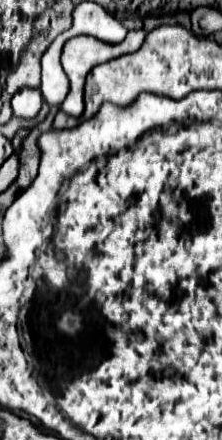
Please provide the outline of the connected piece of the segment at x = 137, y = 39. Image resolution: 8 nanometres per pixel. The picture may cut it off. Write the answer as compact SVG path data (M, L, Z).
M130 31L126 35L126 39L118 45L110 45L110 43L104 43L96 37L90 37L90 35L80 35L80 37L72 37L66 45L64 45L64 51L62 51L62 67L64 67L64 73L68 75L70 79L70 93L68 97L64 99L62 103L62 111L72 115L72 117L80 117L82 111L84 111L84 81L86 81L86 75L100 63L106 63L110 59L116 59L120 55L126 55L126 53L134 53L140 49L142 41L144 41L146 33L144 31Z

